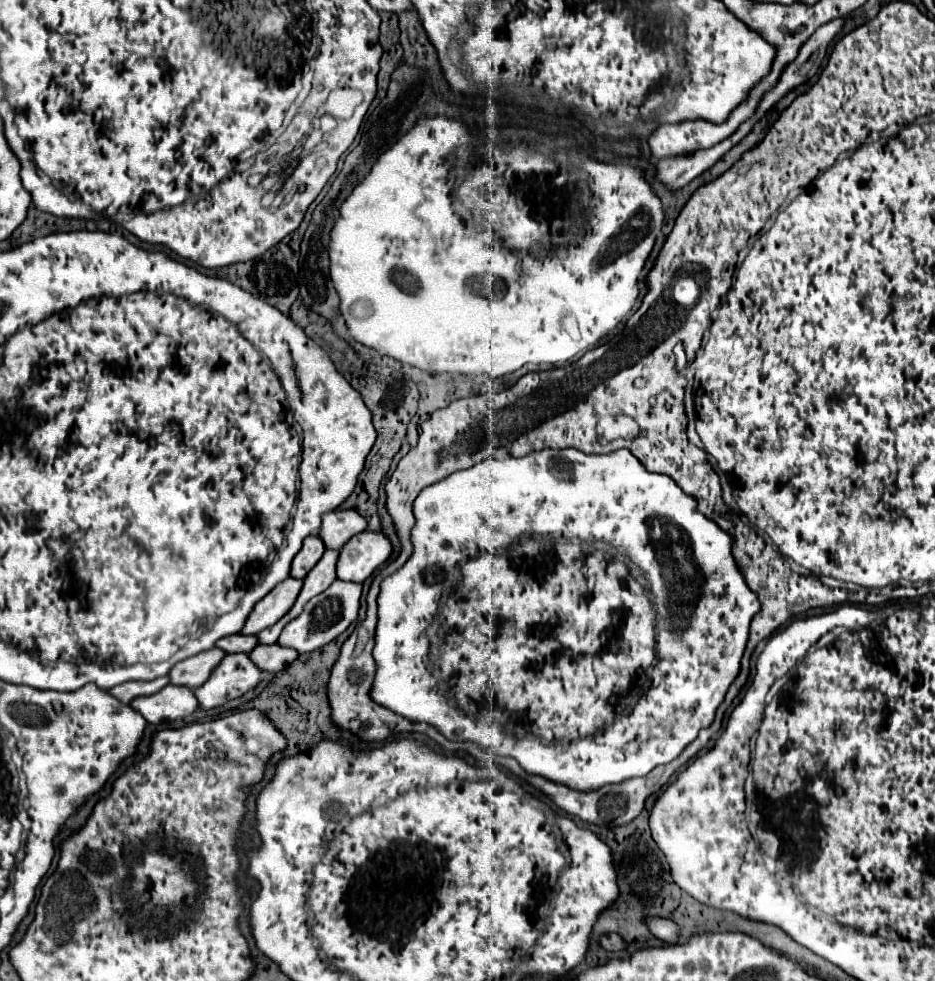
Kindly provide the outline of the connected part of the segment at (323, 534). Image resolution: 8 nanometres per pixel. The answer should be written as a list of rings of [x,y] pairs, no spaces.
[[[331,511],[323,515],[319,539],[327,549],[341,549],[353,535],[367,529],[367,521],[355,511]]]

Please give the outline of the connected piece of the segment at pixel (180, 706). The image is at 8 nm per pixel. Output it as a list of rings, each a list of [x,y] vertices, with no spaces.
[[[167,685],[159,693],[137,697],[129,705],[139,711],[147,723],[163,723],[191,715],[197,709],[197,699],[187,687]]]

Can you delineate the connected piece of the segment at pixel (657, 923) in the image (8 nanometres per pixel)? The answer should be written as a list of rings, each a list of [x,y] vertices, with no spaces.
[[[647,917],[647,927],[655,937],[659,937],[659,939],[663,939],[667,943],[675,943],[675,937],[679,935],[679,927],[669,919]]]

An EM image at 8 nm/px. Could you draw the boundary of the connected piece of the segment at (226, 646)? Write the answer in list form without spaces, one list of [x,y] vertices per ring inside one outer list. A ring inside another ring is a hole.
[[[231,635],[231,637],[223,637],[215,643],[217,649],[223,649],[225,653],[249,653],[253,647],[257,645],[257,639],[251,635]]]

